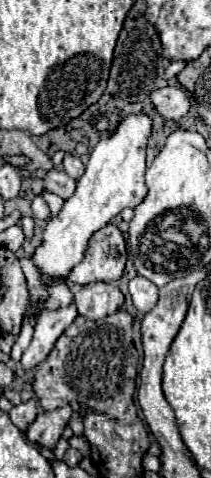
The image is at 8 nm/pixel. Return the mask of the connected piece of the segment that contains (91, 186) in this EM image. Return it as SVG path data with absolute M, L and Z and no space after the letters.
M145 112L129 114L125 120L119 122L117 130L101 140L87 162L85 174L77 182L75 194L65 202L63 210L59 212L57 218L51 218L45 232L43 232L43 242L33 254L35 266L53 278L53 282L45 284L51 298L43 302L43 308L57 310L61 306L69 306L73 302L71 290L63 284L63 276L83 260L87 240L91 238L93 232L101 230L111 218L115 218L121 210L125 208L135 208L139 202L143 202L147 194L145 186L145 154L147 154L147 144L153 134L153 118Z

